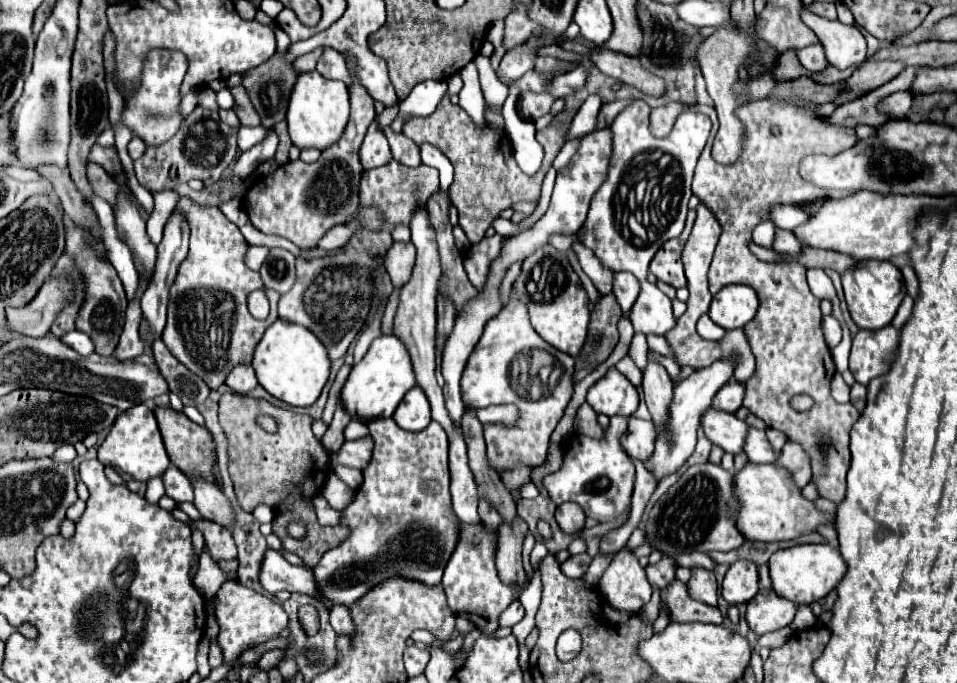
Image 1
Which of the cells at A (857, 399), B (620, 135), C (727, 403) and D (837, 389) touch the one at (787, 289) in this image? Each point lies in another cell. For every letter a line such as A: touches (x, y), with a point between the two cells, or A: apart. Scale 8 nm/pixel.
A: touches (855, 407)
B: touches (705, 143)
C: touches (744, 393)
D: touches (832, 394)

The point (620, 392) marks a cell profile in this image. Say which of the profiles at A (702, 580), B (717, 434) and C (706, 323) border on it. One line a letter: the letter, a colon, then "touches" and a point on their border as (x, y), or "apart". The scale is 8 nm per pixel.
A: apart
B: apart
C: apart

